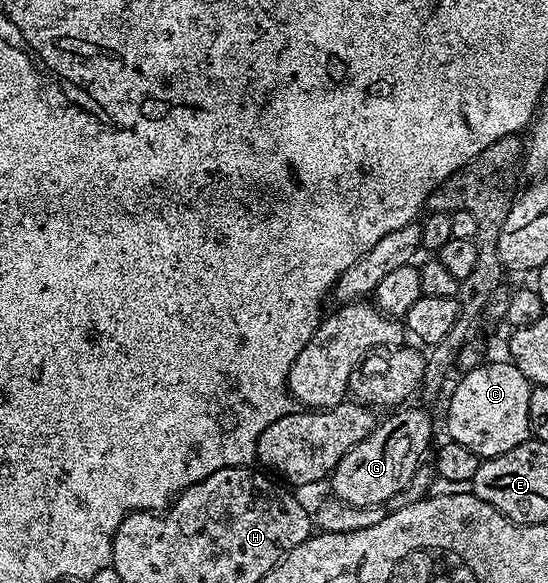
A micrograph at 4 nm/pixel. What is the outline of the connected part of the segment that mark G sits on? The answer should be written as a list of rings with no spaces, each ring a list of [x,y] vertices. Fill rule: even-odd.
[[[407,408],[392,412],[392,417],[384,421],[382,418],[372,433],[337,463],[329,476],[331,489],[335,492],[332,493],[334,500],[362,509],[371,505],[386,506],[390,497],[391,500],[398,498],[403,488],[411,482],[431,441],[431,417],[423,409]]]

